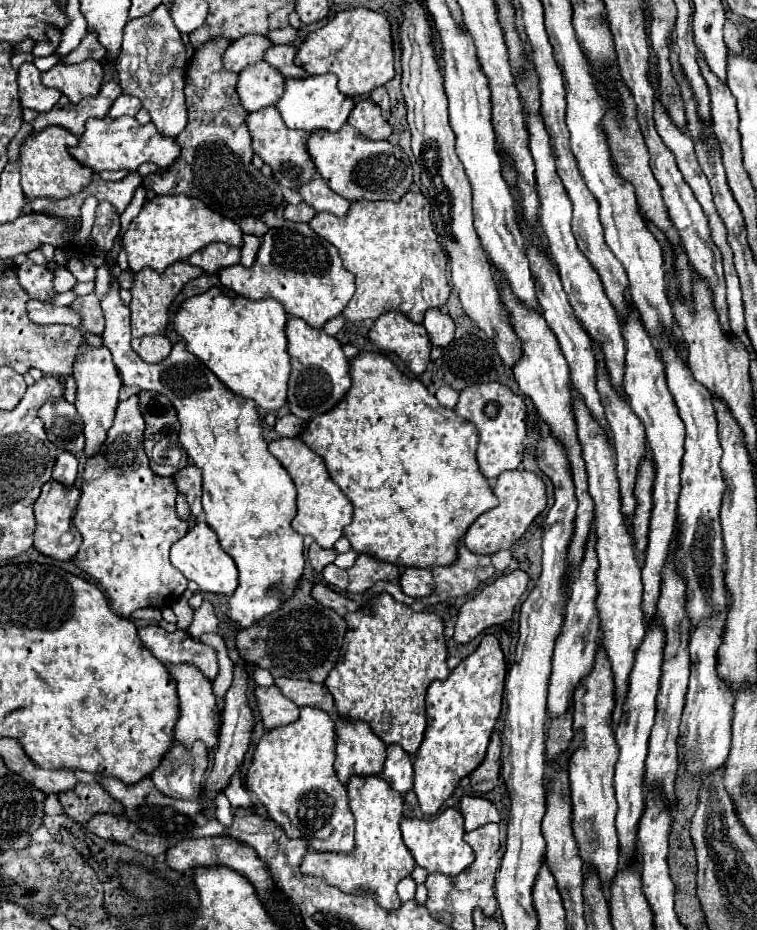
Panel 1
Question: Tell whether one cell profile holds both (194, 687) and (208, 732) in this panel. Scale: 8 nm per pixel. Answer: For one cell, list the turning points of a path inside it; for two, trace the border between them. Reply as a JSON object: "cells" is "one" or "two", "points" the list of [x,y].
{"cells":"one","points":[[204,699]]}

